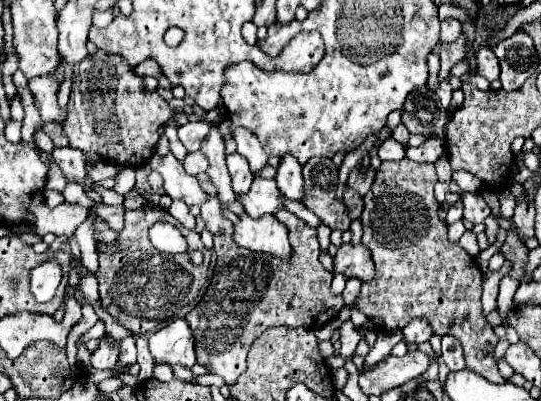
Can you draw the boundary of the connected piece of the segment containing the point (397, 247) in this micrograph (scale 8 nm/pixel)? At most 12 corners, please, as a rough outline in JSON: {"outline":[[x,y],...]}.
{"outline":[[382,162],[360,216],[378,330],[428,320],[502,384],[482,272],[448,242],[434,164]]}

